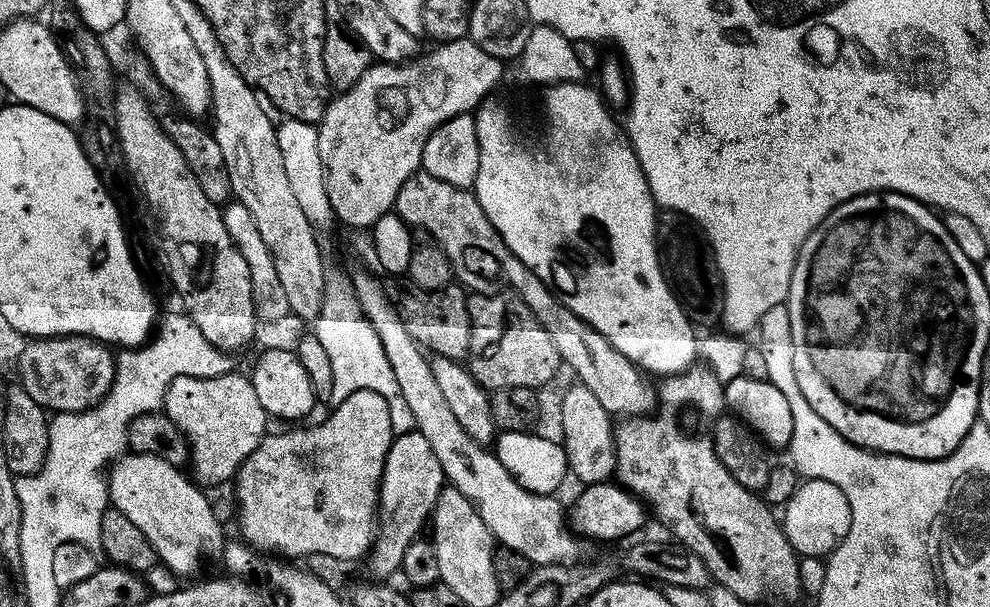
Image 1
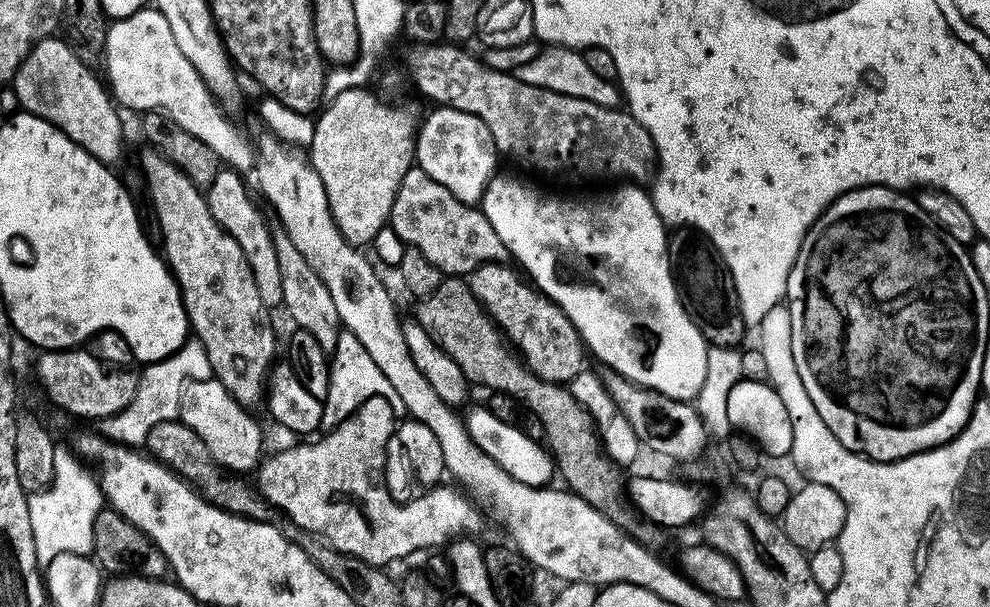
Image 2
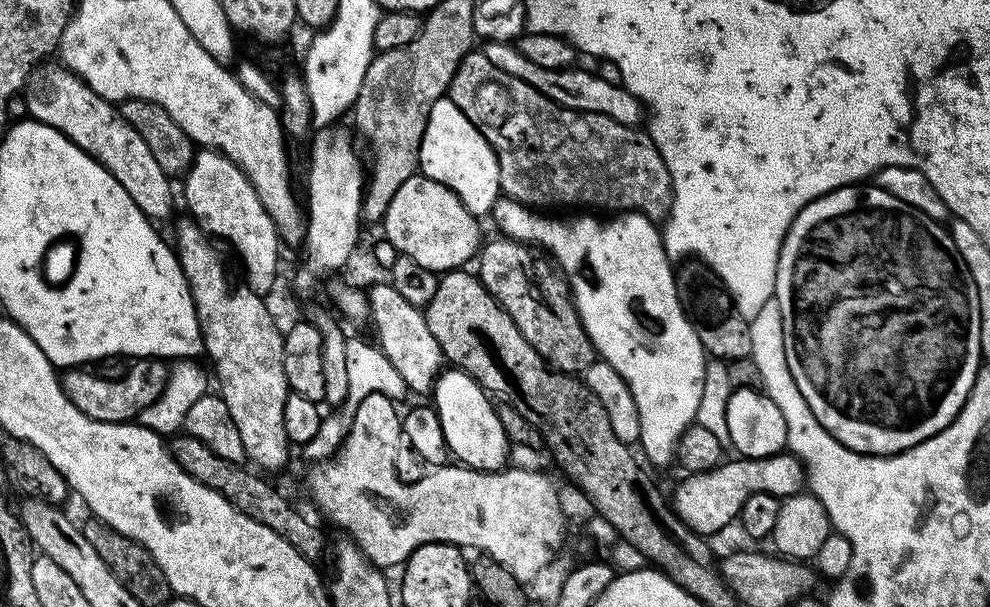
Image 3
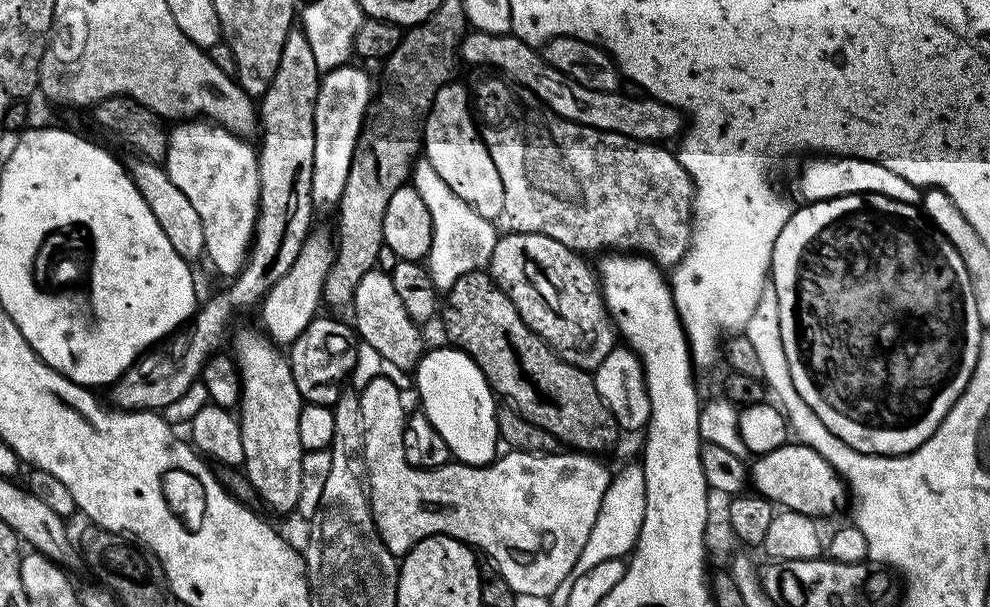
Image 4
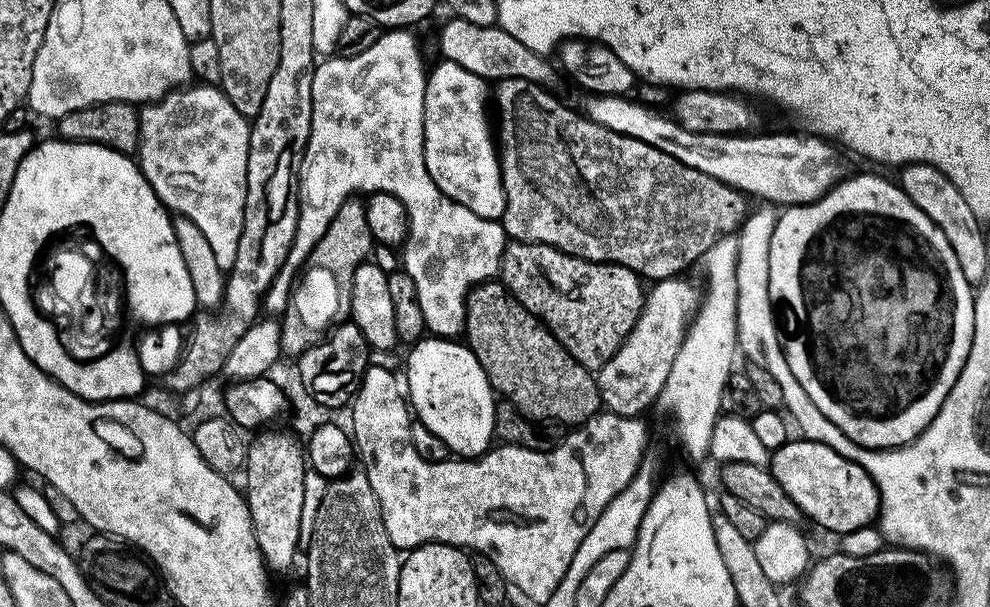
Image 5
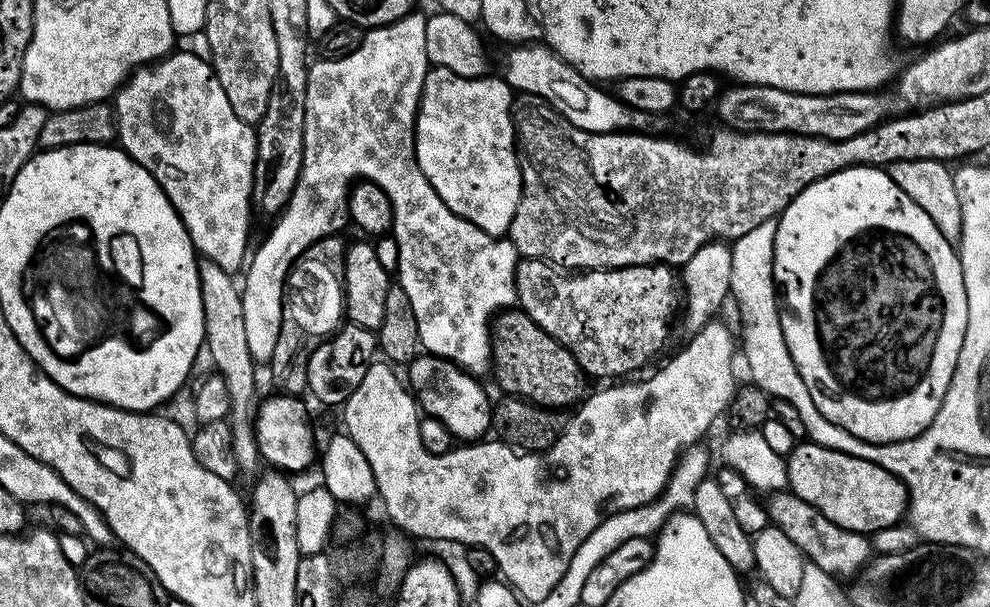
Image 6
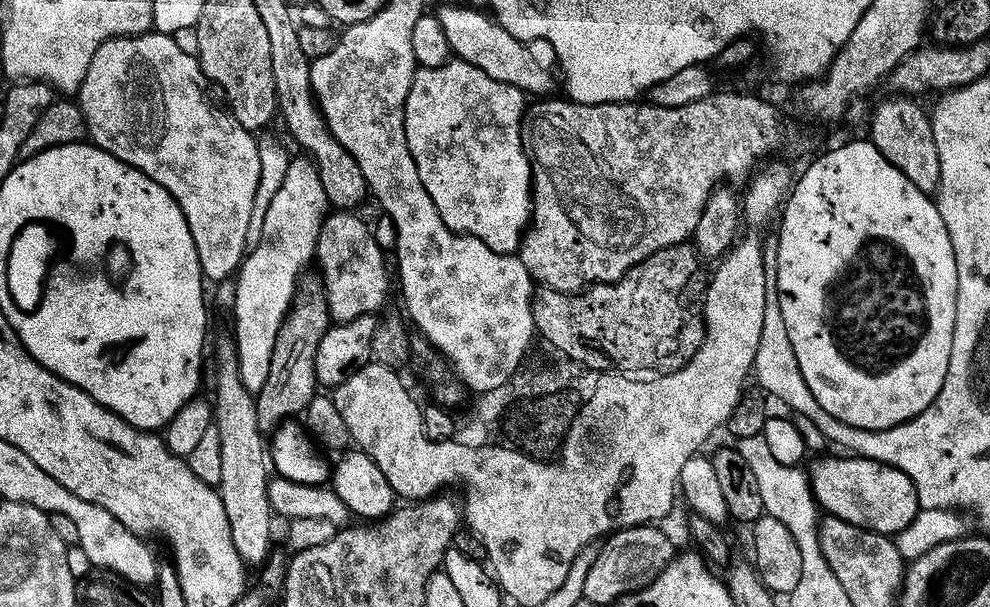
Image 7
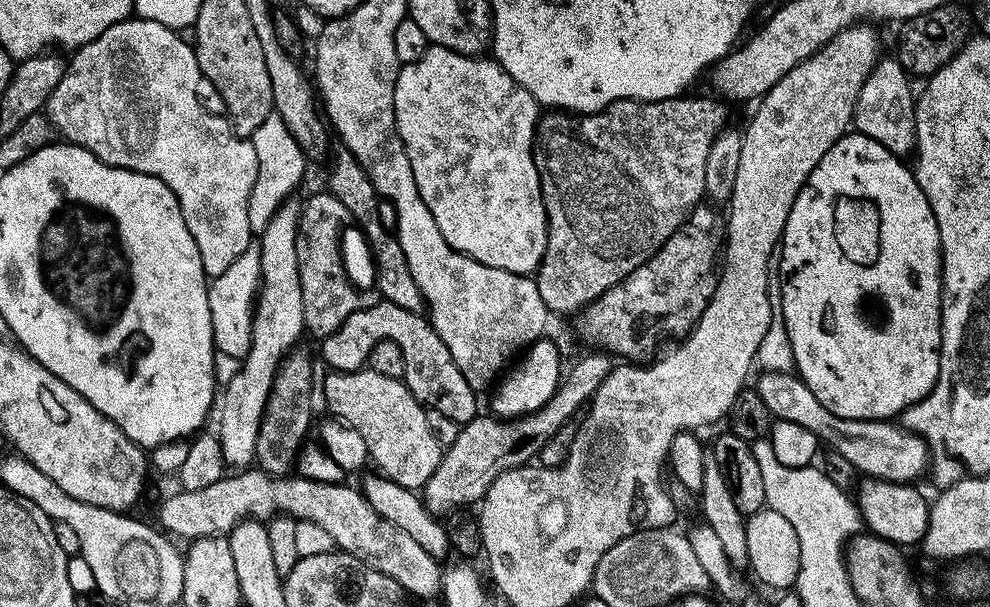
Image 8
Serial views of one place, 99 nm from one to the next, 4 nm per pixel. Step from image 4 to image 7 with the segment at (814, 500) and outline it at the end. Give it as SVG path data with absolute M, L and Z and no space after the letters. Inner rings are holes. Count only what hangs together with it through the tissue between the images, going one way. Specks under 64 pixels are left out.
M824 454L813 459L816 461L813 462L812 468L810 467L812 493L816 496L817 505L827 515L837 516L854 526L862 526L885 534L900 532L906 526L910 526L910 522L914 522L914 518L920 512L921 506L918 502L918 494L914 490L914 482L910 482L910 478L906 478L906 474L902 474L902 470L877 460L871 460L865 456L855 454L830 455Z

